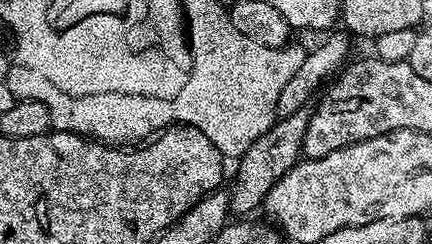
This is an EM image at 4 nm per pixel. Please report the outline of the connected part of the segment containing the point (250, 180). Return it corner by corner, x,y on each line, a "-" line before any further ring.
300,112
288,118
279,118
265,132
265,136
257,136
253,144
238,159
239,171
235,174
235,183
229,186
231,195
231,214
235,216
251,216
255,209
266,203
269,192
285,172
289,172
301,160
303,141
308,115

